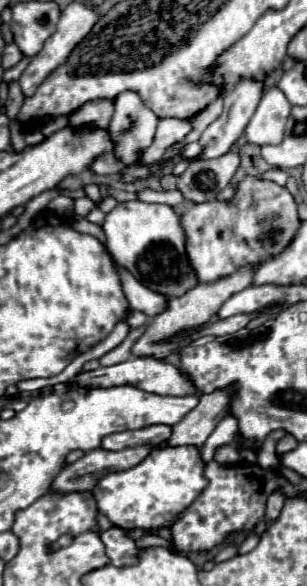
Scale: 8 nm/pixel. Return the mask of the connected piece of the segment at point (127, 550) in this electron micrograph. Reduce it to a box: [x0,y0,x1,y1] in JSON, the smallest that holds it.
[101,526,141,568]

